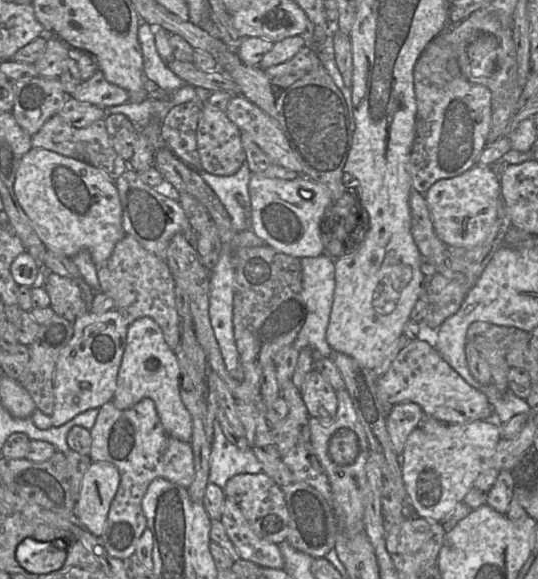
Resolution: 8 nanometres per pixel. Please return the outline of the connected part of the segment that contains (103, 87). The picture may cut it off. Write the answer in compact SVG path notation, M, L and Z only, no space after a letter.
M99 69L91 78L82 81L70 97L101 108L121 105L132 100L128 91L107 81Z

